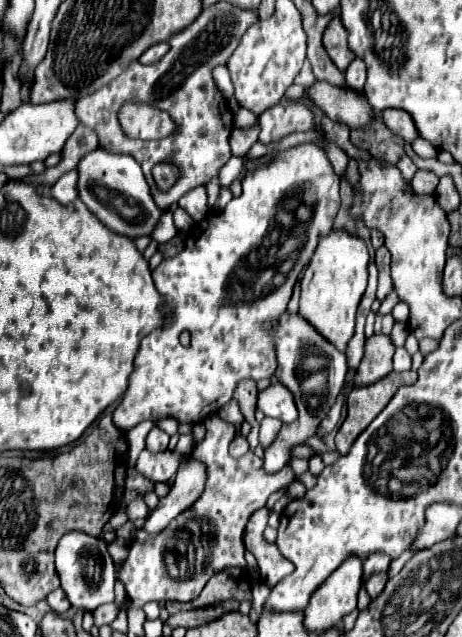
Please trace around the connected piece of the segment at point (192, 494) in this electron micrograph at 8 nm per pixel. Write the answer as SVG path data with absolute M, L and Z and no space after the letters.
M189 453L187 463L183 463L177 471L173 487L163 499L159 499L159 505L149 513L143 529L147 529L147 533L161 533L169 521L173 521L179 513L183 513L183 509L189 509L201 497L203 489L205 465L201 465L201 461Z

